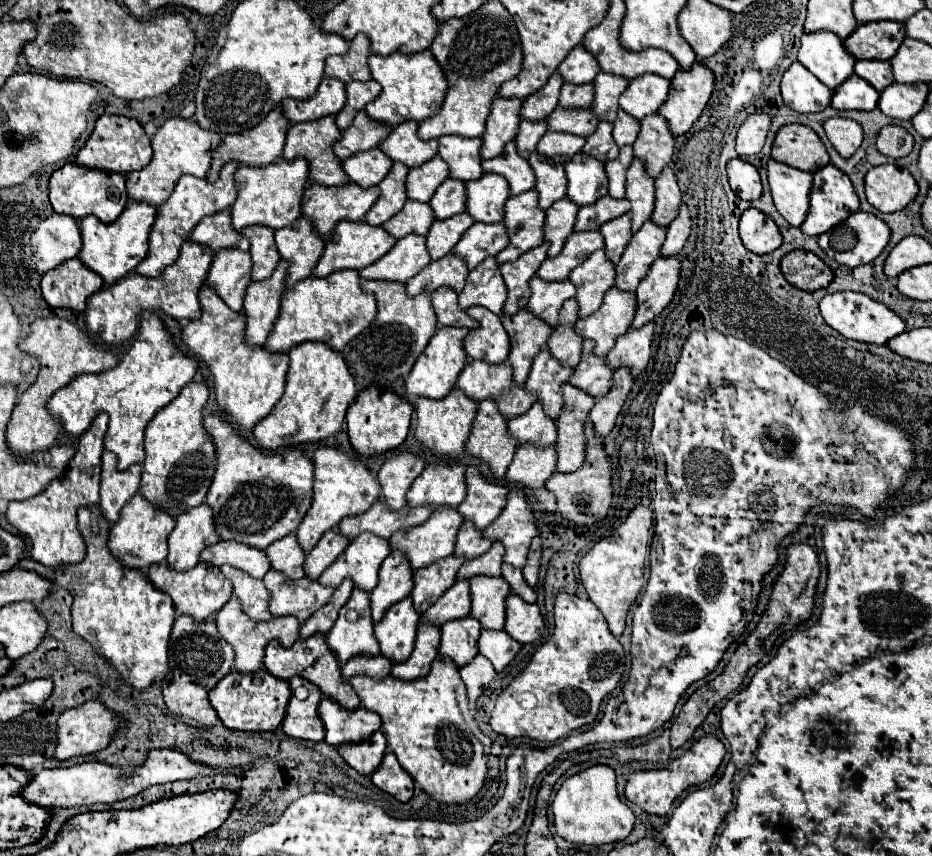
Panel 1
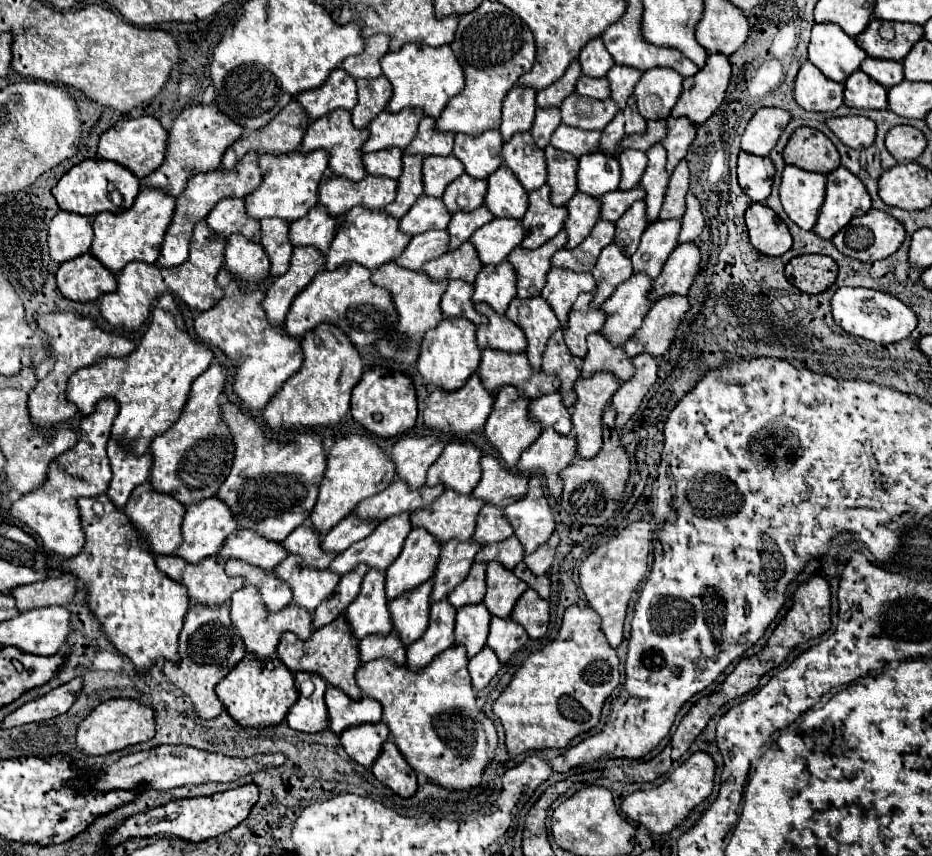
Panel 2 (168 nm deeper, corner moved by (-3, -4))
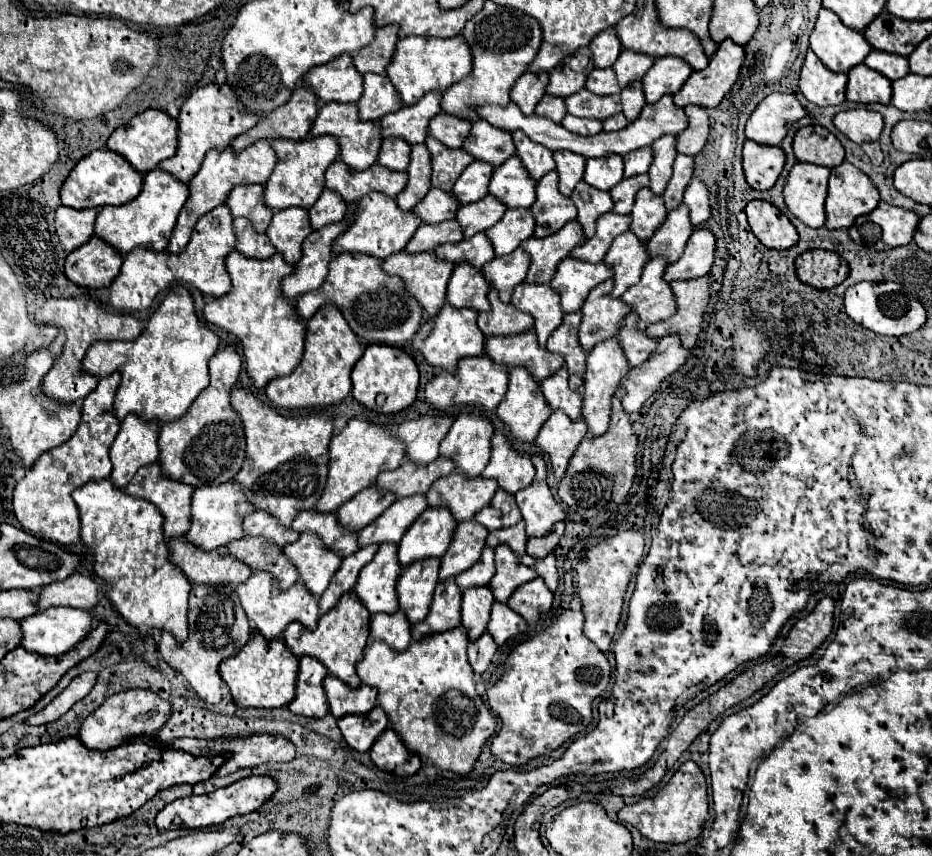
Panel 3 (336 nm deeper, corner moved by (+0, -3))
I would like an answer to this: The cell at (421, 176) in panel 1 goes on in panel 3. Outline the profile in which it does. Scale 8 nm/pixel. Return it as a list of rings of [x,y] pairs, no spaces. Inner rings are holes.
[[[427,137],[425,143],[431,151],[431,161],[433,161],[431,185],[439,187],[443,191],[451,191],[457,177],[473,161],[473,157],[469,153],[465,153],[463,149],[443,147],[443,143],[439,143],[437,139],[431,139],[431,137]]]

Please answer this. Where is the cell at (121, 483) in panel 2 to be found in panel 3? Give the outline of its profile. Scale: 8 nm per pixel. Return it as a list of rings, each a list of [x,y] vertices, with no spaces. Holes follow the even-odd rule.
[[[127,415],[121,423],[121,431],[111,445],[111,481],[117,487],[125,487],[139,467],[155,463],[159,459],[159,423],[143,423],[135,415]]]

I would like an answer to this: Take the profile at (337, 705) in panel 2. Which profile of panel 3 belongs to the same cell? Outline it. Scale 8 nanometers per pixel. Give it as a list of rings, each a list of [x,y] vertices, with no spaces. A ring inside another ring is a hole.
[[[327,675],[325,681],[323,681],[323,687],[325,687],[325,693],[327,693],[331,715],[335,719],[339,719],[343,715],[367,713],[377,703],[375,687],[367,687],[367,685],[351,687],[335,675]]]

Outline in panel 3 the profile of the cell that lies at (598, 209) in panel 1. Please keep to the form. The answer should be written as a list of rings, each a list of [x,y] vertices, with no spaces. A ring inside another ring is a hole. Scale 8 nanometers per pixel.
[[[643,173],[643,175],[635,175],[635,177],[627,177],[623,179],[621,183],[617,183],[609,193],[613,197],[613,213],[621,213],[621,215],[627,215],[631,213],[631,207],[635,203],[635,195],[641,187],[649,187],[649,175]]]

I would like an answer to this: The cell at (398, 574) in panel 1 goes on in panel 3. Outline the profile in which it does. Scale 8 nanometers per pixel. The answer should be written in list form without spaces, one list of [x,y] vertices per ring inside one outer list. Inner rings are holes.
[[[427,507],[399,541],[401,565],[407,567],[419,559],[443,557],[455,527],[457,523],[449,511],[443,511],[443,507]]]

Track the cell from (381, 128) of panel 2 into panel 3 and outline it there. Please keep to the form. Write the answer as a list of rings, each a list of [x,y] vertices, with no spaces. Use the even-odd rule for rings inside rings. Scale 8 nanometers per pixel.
[[[431,91],[423,95],[415,105],[401,107],[381,119],[383,137],[401,137],[407,143],[423,143],[427,137],[429,121],[441,113],[441,93]]]

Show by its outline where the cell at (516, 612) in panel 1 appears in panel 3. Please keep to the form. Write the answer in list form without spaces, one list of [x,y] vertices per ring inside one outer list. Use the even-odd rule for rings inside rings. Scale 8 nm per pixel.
[[[537,577],[529,583],[519,585],[507,603],[509,607],[513,607],[513,611],[523,615],[527,623],[535,623],[543,613],[551,609],[553,593],[545,587],[543,579]]]

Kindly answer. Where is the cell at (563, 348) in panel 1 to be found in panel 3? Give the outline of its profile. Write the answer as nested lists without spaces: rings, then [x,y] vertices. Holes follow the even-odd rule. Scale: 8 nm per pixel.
[[[613,279],[597,285],[583,303],[583,323],[579,327],[579,343],[585,351],[591,351],[595,343],[615,337],[623,325],[625,315],[631,311],[627,303],[611,297]]]

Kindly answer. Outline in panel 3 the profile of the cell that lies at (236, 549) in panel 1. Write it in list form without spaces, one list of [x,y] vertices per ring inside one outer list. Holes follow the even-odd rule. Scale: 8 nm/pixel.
[[[255,511],[251,513],[245,523],[245,535],[263,535],[273,539],[279,547],[285,547],[287,543],[293,543],[299,539],[297,531],[291,531],[291,527],[283,527],[273,515],[267,515],[267,511]]]

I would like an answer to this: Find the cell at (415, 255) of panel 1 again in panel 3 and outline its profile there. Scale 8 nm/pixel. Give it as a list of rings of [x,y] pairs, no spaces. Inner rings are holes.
[[[443,221],[435,225],[421,225],[415,235],[411,237],[405,251],[409,253],[421,253],[421,251],[433,251],[435,247],[443,243],[455,243],[463,239],[463,231],[457,221]]]

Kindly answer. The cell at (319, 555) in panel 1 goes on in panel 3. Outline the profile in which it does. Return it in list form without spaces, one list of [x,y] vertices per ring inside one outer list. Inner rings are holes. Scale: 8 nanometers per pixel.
[[[373,485],[367,491],[359,491],[355,499],[339,507],[337,511],[339,523],[351,531],[361,531],[363,527],[367,527],[367,523],[377,519],[393,501],[395,501],[395,495],[383,495],[381,491],[375,491],[375,485]]]

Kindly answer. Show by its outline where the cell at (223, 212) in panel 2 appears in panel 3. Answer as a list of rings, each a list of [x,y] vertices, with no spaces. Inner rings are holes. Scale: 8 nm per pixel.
[[[237,185],[225,205],[231,209],[233,217],[247,217],[257,233],[263,233],[275,211],[263,207],[263,185]]]

